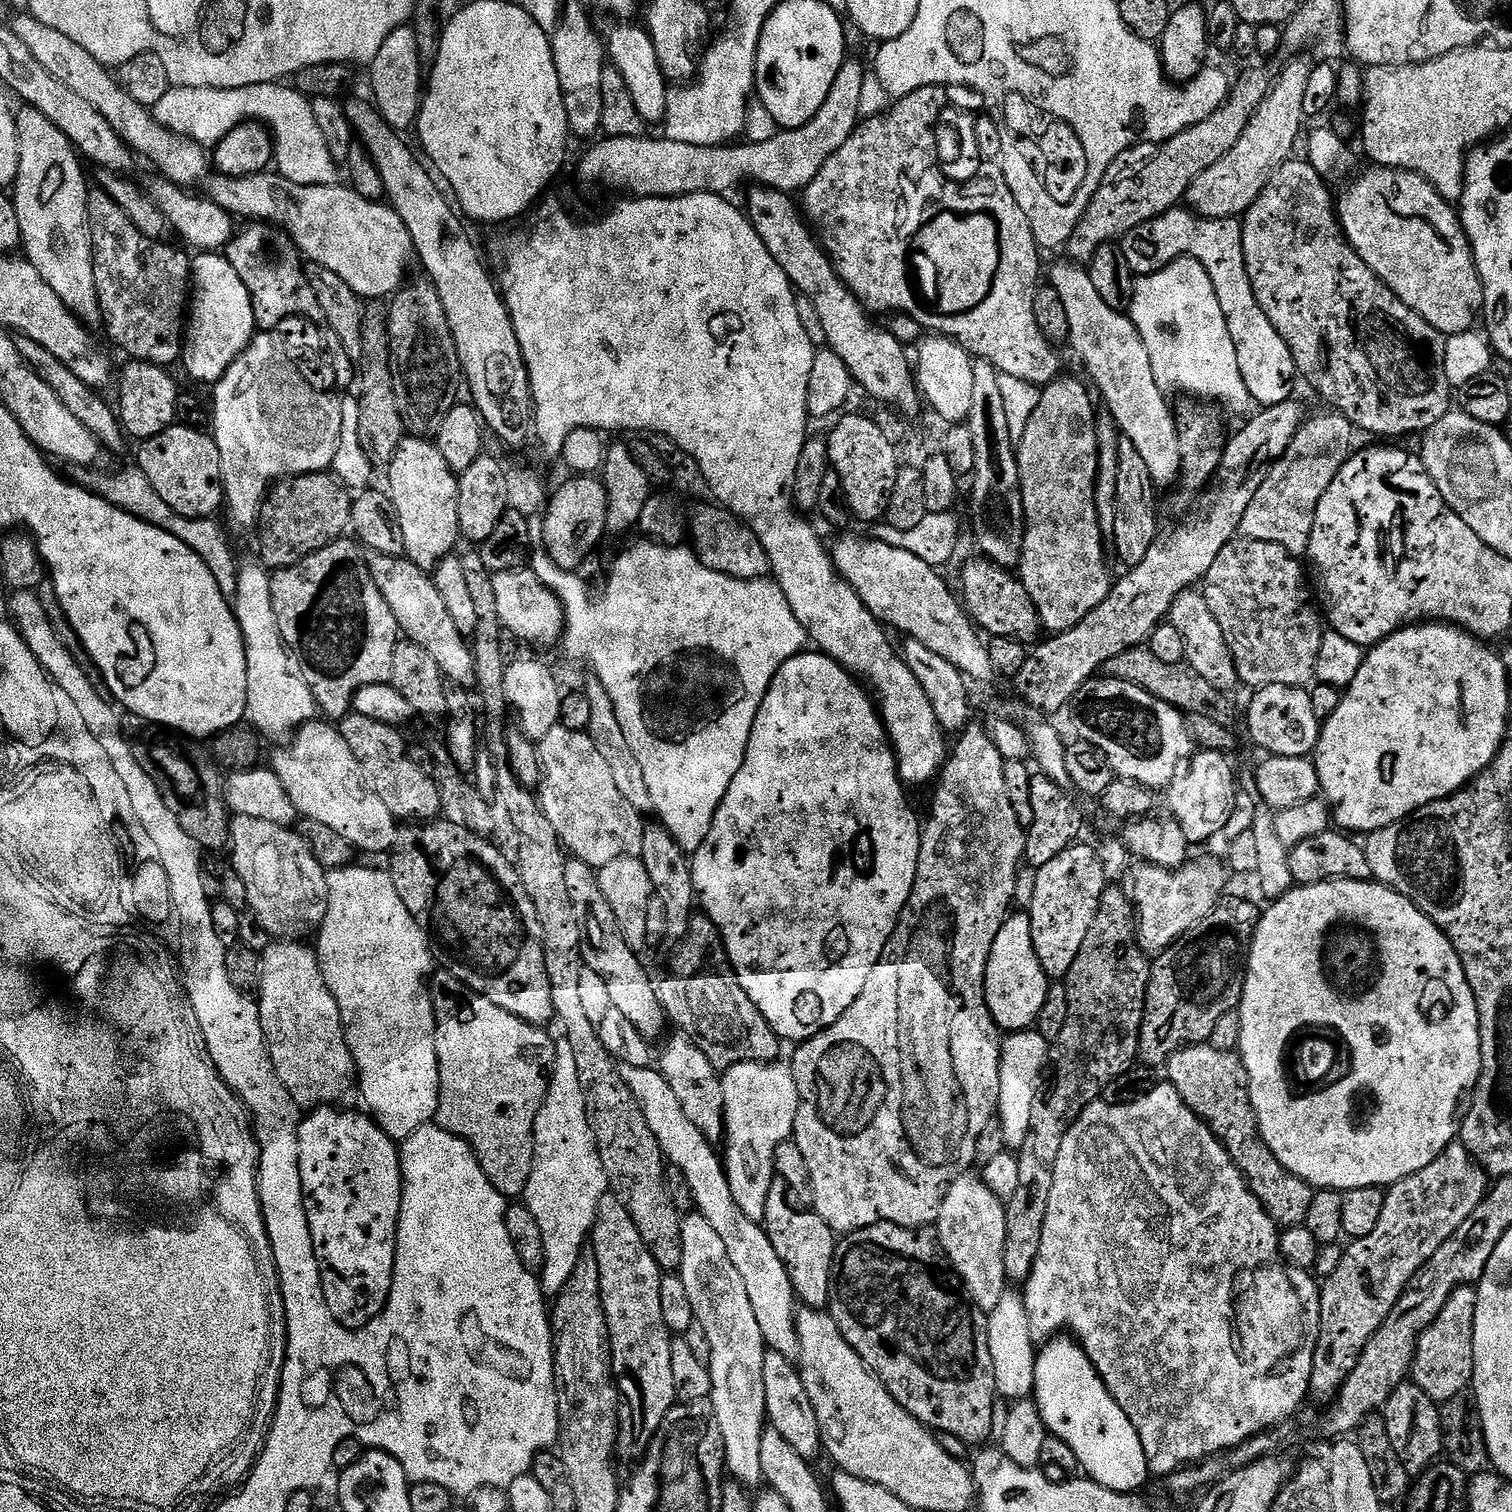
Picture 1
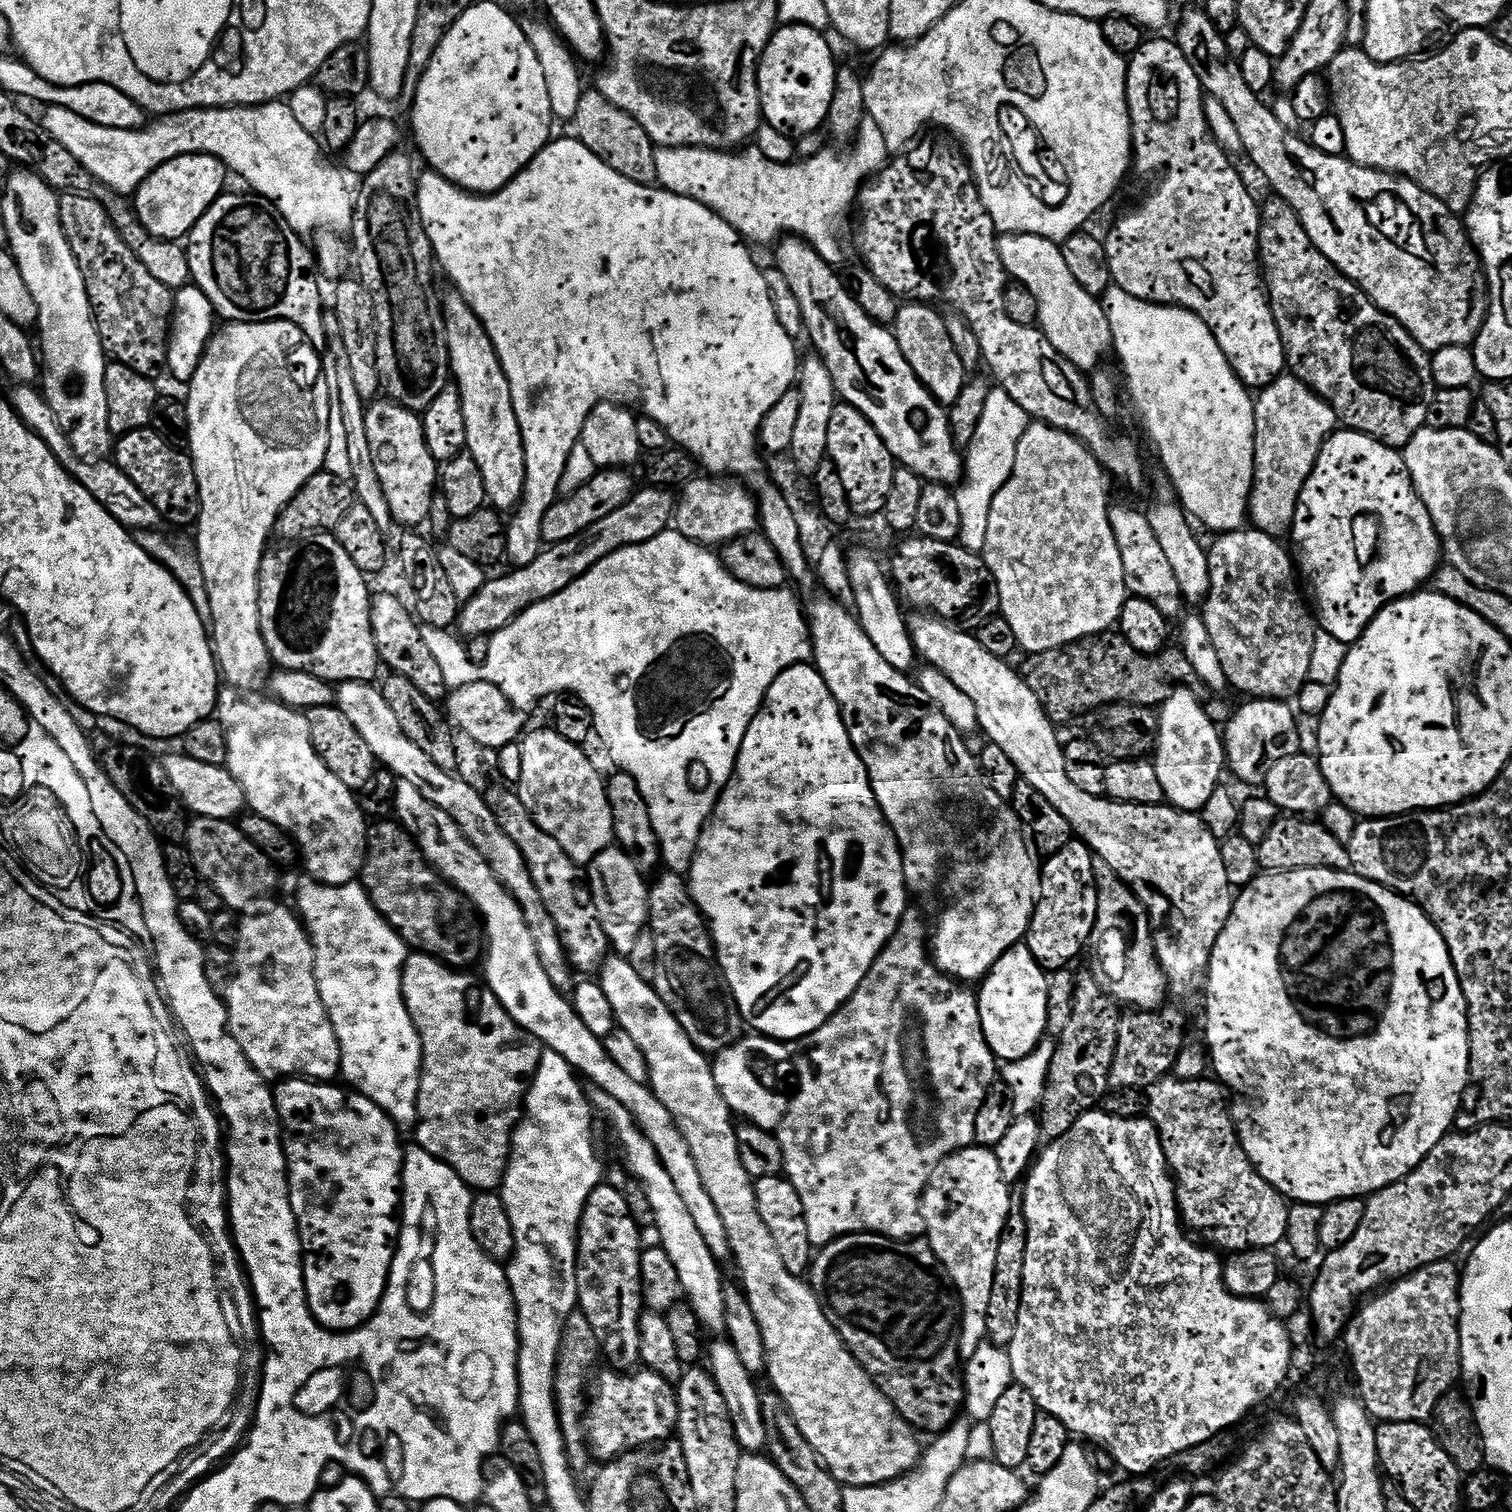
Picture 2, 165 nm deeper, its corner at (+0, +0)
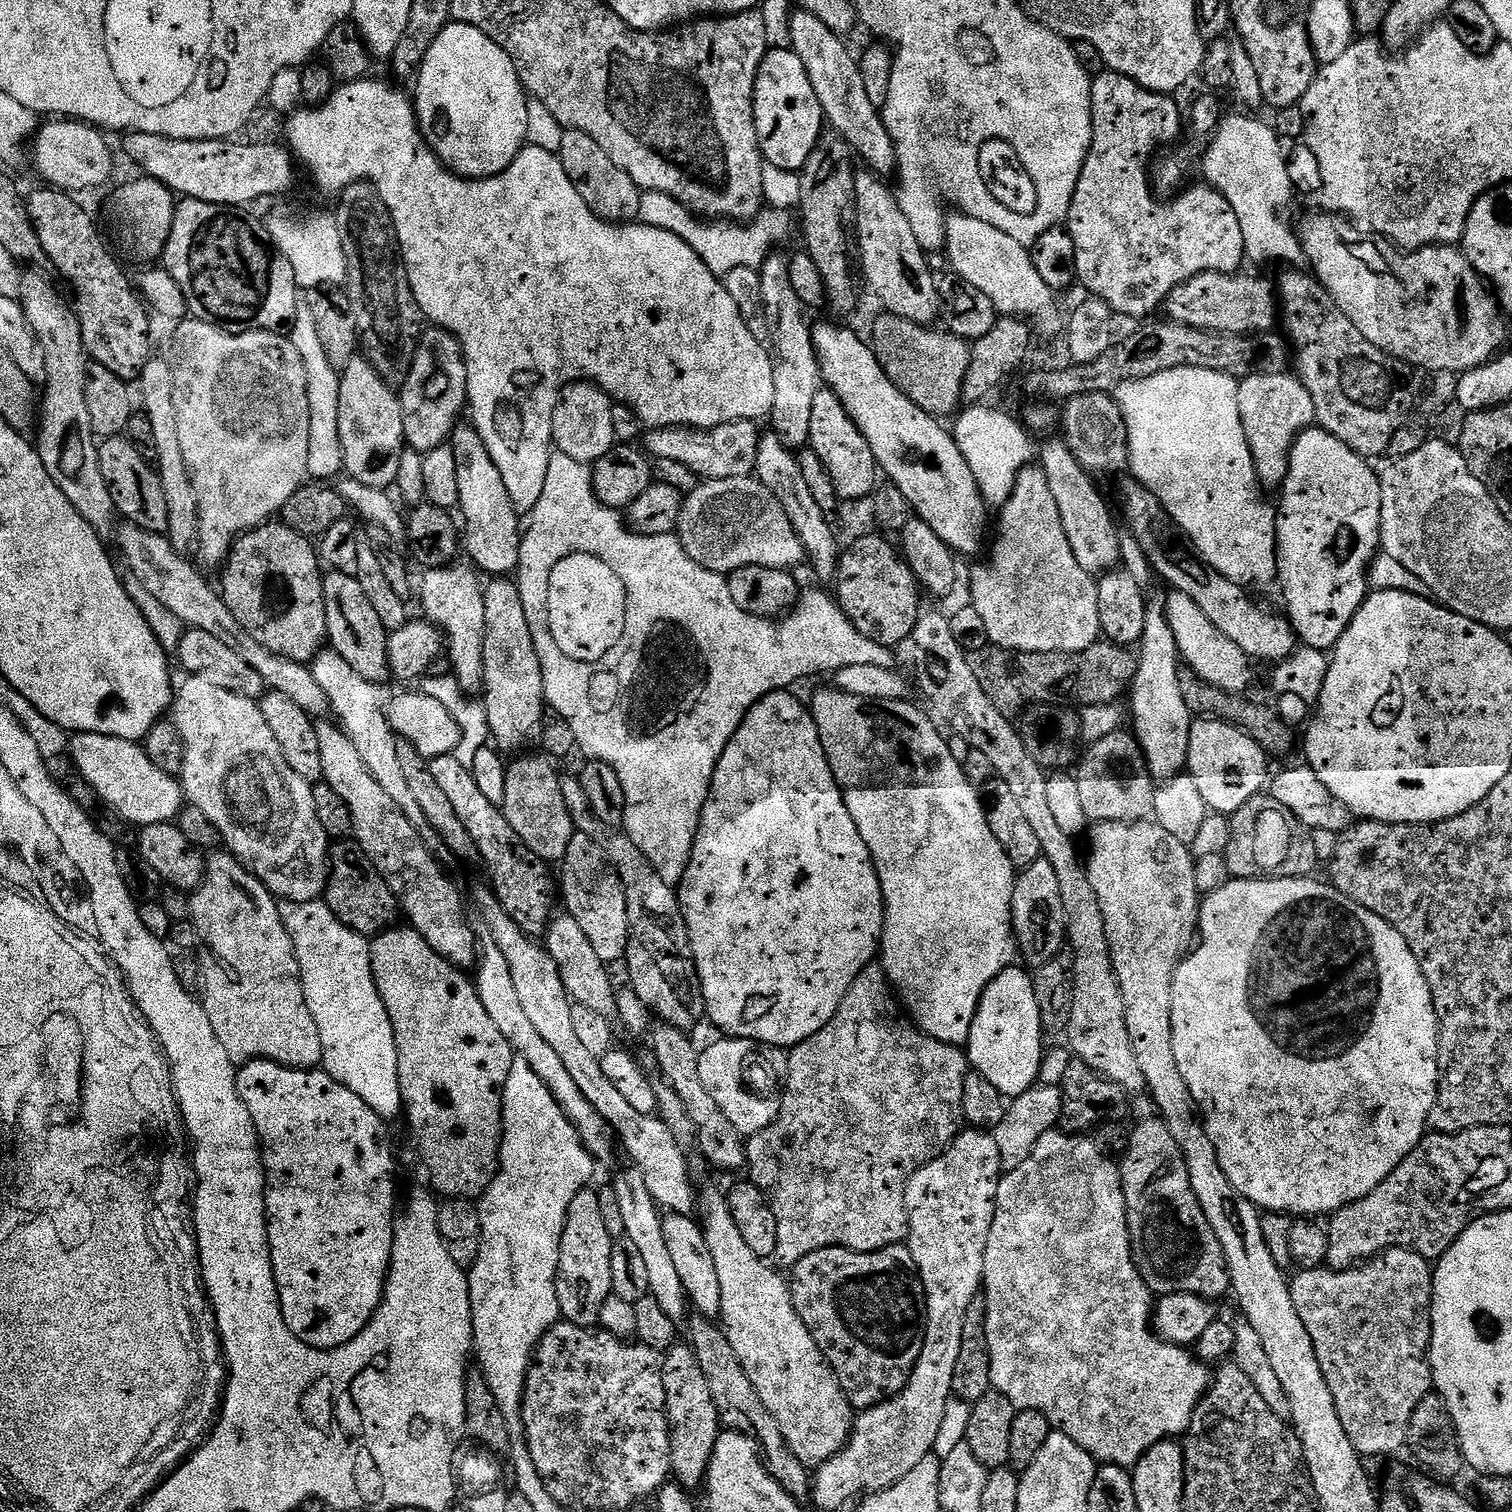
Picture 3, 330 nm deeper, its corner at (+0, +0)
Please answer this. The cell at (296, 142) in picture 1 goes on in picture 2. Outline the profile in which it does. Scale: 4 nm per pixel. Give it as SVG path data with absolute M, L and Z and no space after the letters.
M271 100L268 104L252 104L248 108L191 108L185 112L161 115L153 119L156 120L153 124L151 121L134 130L114 130L110 126L98 126L94 122L86 122L86 118L78 118L74 110L65 108L48 106L43 111L42 123L45 130L71 154L77 164L82 165L99 183L114 192L135 193L146 177L158 170L158 166L179 156L210 154L228 165L235 175L237 172L252 187L249 189L255 195L263 196L274 204L284 215L286 222L290 222L292 229L298 233L315 233L320 229L340 230L338 228L352 223L354 192L353 189L348 189L348 184L344 181L345 173L340 173L330 161L324 160L320 153L321 141L313 133L302 130L286 102Z

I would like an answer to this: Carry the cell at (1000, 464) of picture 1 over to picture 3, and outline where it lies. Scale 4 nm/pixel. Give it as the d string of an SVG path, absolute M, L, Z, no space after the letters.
M871 170L857 171L854 178L854 194L856 195L856 211L854 213L854 236L858 241L858 264L864 267L864 280L868 288L880 299L880 304L889 316L901 316L925 326L931 325L941 311L942 301L939 296L937 277L930 267L926 250L914 238L914 229L906 214L902 214L902 206L896 201L896 192L888 189L883 179Z

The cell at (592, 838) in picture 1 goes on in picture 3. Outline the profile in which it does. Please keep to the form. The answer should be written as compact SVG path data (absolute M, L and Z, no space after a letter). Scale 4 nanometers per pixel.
M524 754L519 758L513 759L516 760L507 765L508 773L506 774L506 798L504 799L504 803L502 805L502 811L504 813L504 817L508 819L510 822L510 826L512 827L512 832L514 834L518 834L518 838L522 841L526 847L532 851L535 856L539 856L541 860L545 862L560 862L564 859L565 854L567 854L567 847L570 846L571 838L574 833L574 827L571 820L571 814L567 810L566 802L564 801L563 790L561 788L562 776L556 773L556 768L551 759L547 755L539 754L540 756L528 756L532 754Z

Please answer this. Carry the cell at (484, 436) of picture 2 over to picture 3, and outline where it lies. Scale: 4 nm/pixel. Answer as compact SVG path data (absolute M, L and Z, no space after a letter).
M471 426L457 427L450 437L450 447L458 462L458 508L459 511L464 511L462 540L466 545L466 552L468 548L469 558L473 560L471 563L481 573L493 572L491 575L496 578L515 573L520 566L521 517L502 482L498 466L494 466L490 458L490 450L486 450L482 438Z

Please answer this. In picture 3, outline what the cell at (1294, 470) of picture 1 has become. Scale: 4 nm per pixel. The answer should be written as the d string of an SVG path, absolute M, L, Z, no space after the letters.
M1258 372L1255 376L1246 376L1239 381L1238 410L1242 414L1242 426L1246 430L1246 438L1256 466L1256 475L1261 485L1283 485L1290 466L1290 454L1294 442L1305 428L1313 427L1316 418L1314 398L1310 396L1310 390L1295 375Z

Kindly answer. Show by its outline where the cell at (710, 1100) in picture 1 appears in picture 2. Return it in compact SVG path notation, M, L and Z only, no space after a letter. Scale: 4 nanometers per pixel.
M619 954L609 955L598 969L598 982L606 998L610 998L610 1006L614 1006L619 1028L626 1030L626 1034L630 1034L630 1038L634 1038L634 1043L642 1049L642 1054L646 1054L648 1084L652 1093L660 1099L662 1106L666 1106L666 1110L670 1110L698 1166L698 1174L702 1174L702 1186L706 1186L706 1194L710 1194L722 1218L731 1255L734 1260L736 1256L740 1276L744 1279L742 1291L748 1297L750 1310L754 1310L754 1318L758 1318L758 1326L762 1330L762 1342L768 1359L766 1376L772 1379L776 1387L773 1388L775 1395L783 1400L798 1430L802 1430L802 1438L814 1446L824 1467L838 1483L850 1488L889 1484L891 1480L913 1471L921 1463L922 1443L916 1437L919 1436L917 1429L902 1419L886 1394L882 1394L882 1390L872 1381L870 1373L854 1358L847 1344L842 1342L811 1287L801 1277L786 1270L786 1262L782 1262L782 1254L778 1254L778 1246L774 1246L774 1234L766 1230L766 1222L762 1222L762 1214L758 1214L754 1178L746 1166L742 1166L742 1158L738 1154L737 1125L732 1124L734 1114L714 1082L709 1057L694 1046L670 1006L662 1002L655 987L649 981L648 984L644 981L643 974L632 962Z

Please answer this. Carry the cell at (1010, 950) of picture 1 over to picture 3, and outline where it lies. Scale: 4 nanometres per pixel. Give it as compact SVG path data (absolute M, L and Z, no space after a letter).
M1010 966L986 986L986 990L980 996L980 1005L974 1014L974 1022L970 1026L970 1034L966 1045L966 1055L968 1063L975 1071L978 1071L986 1078L986 1082L991 1082L998 1086L998 1090L1006 1098L1015 1098L1022 1095L1026 1090L1030 1090L1039 1081L1040 1062L1044 1059L1046 1051L1046 1033L1040 1026L1040 1007L1038 998L1034 994L1032 976L1024 973L1023 967Z

